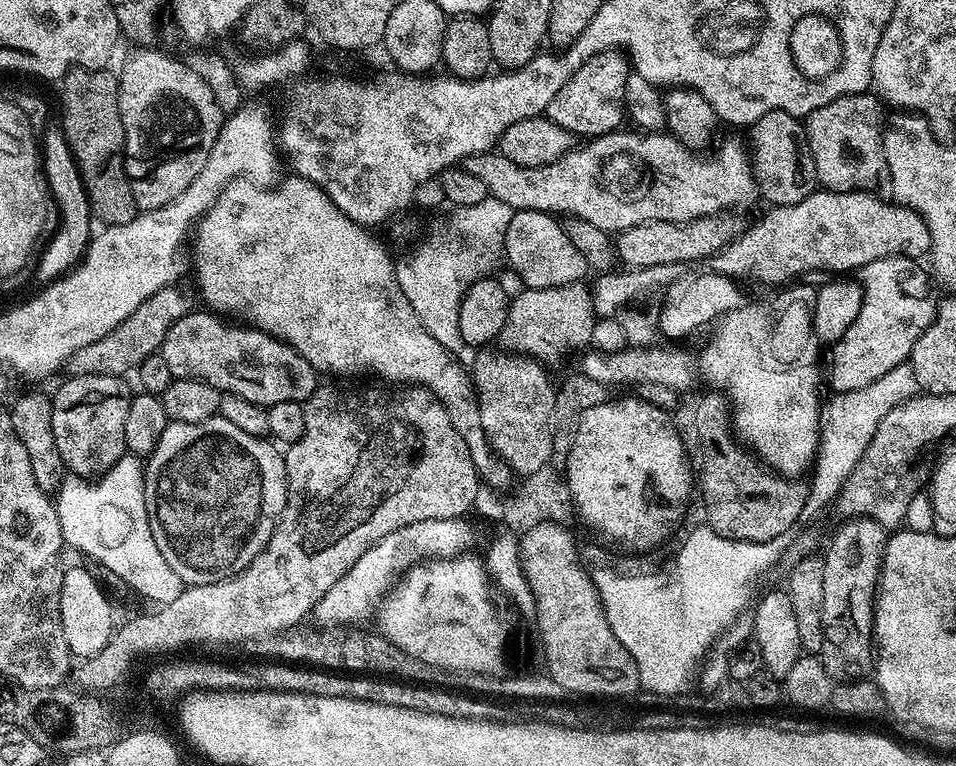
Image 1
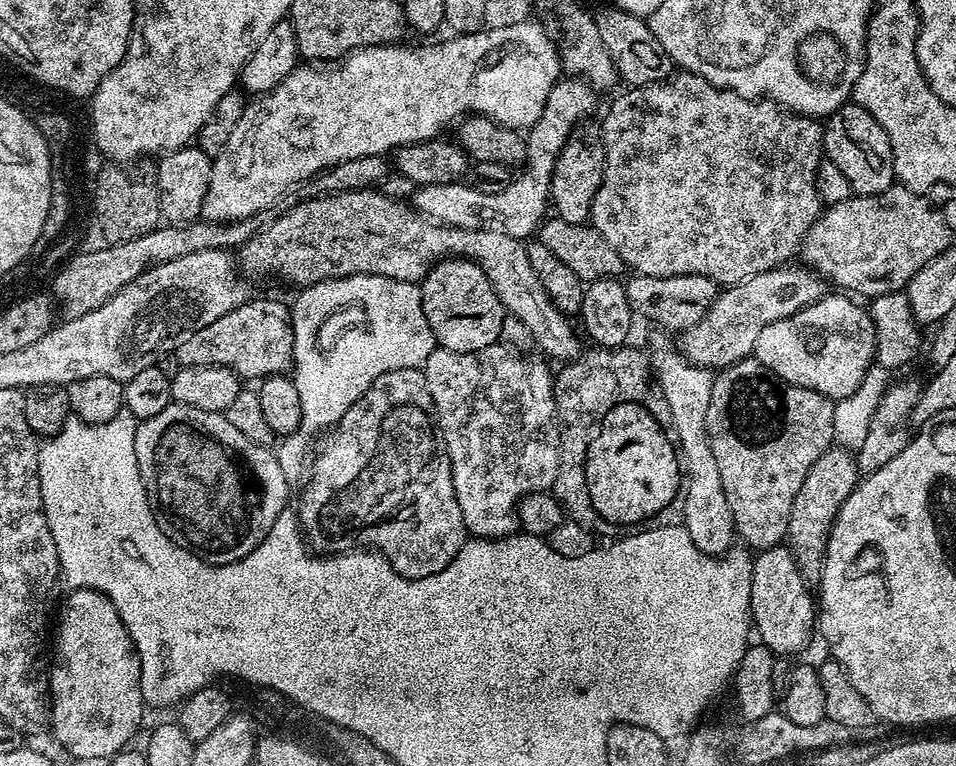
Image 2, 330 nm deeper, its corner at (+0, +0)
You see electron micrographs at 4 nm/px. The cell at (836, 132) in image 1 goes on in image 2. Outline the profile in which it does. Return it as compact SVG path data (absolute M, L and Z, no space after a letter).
M855 102L843 104L837 112L827 117L824 124L823 155L834 162L842 174L846 174L857 196L882 194L887 188L893 187L896 180L892 147L890 138L886 138L886 130L882 130L876 119Z

